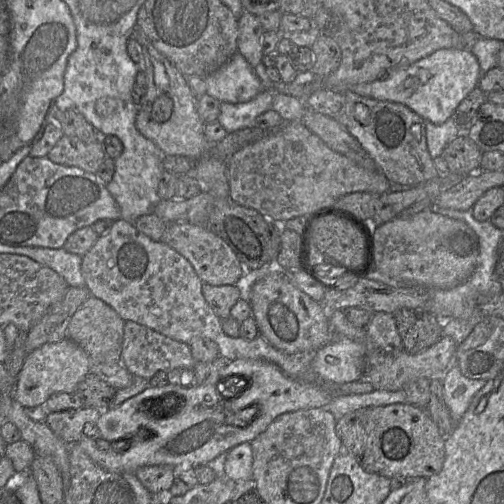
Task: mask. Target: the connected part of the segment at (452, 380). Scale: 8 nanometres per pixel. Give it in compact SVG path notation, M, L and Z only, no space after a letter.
M453 363L441 378L443 399L456 423L469 407L473 396L486 384L483 379L465 377Z

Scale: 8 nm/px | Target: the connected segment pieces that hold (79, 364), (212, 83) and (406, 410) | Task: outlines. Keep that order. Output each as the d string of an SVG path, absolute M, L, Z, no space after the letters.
M65 338L54 343L46 343L28 353L16 377L13 399L23 407L43 405L55 393L75 393L77 384L89 373L91 359L72 340Z
M238 51L217 71L205 77L206 94L219 102L244 103L264 87L245 57Z
M392 403L357 409L337 420L336 433L343 444L343 452L352 455L366 472L389 479L429 478L441 471L445 461L446 436L441 434L438 424L427 411L411 403Z

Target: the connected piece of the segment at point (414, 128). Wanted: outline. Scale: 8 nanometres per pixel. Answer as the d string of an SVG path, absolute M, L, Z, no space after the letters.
M350 91L344 92L344 98L344 105L333 118L357 139L393 187L415 186L439 175L427 149L425 121L418 114L403 104L364 97Z

